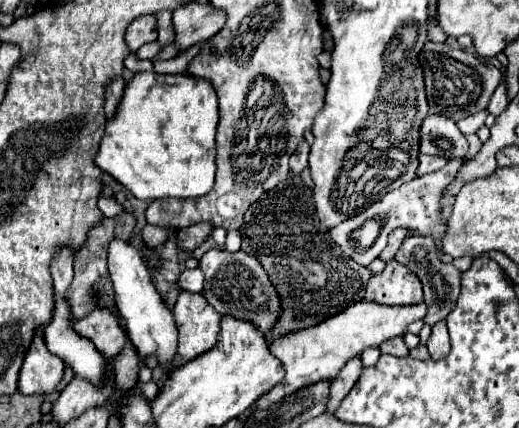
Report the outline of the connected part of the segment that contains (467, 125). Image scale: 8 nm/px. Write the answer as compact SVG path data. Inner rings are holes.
M479 111L479 113L475 113L475 115L467 115L467 117L463 117L463 119L457 121L457 127L459 127L459 131L465 133L465 135L475 133L475 131L483 125L483 121L485 121L487 115L489 115L487 111Z

